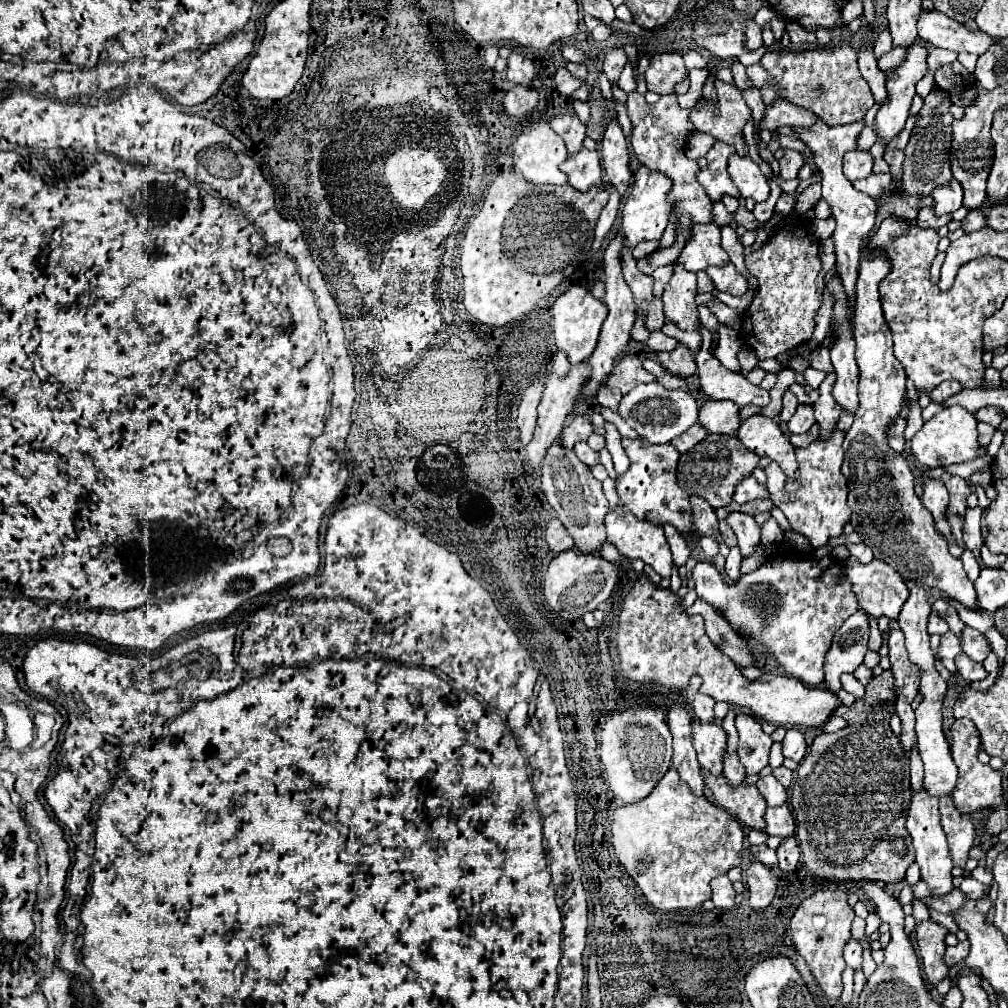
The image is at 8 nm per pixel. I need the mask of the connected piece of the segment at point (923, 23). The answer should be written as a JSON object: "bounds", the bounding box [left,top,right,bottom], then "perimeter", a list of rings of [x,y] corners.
{"bounds":[917,11,999,55],"perimeter":[[[931,11],[931,13],[921,13],[919,23],[917,23],[919,39],[933,45],[933,47],[943,47],[955,53],[967,51],[981,55],[989,49],[989,45],[999,43],[997,39],[991,39],[989,35],[981,31],[969,31],[965,25],[945,17],[943,13]]]}

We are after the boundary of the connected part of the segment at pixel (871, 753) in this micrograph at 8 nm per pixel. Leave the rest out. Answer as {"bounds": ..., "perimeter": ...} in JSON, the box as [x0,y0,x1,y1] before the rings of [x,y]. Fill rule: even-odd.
{"bounds":[791,671,915,883],"perimeter":[[[891,671],[873,677],[865,687],[865,695],[855,699],[851,707],[839,707],[835,713],[851,725],[837,733],[821,733],[815,737],[809,753],[799,763],[795,773],[791,811],[795,817],[795,837],[803,843],[803,863],[811,873],[829,881],[879,881],[897,883],[905,877],[907,867],[915,861],[909,833],[905,831],[905,817],[911,801],[909,757],[899,745],[899,739],[889,729],[891,713],[895,713],[895,691]]]}

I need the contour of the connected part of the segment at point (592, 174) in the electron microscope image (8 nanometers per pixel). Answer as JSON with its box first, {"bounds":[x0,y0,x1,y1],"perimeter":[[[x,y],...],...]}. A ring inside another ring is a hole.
{"bounds":[561,149,601,191],"perimeter":[[[581,149],[575,155],[569,155],[565,165],[561,165],[561,171],[567,175],[567,183],[573,189],[587,191],[591,185],[601,181],[601,163],[599,163],[599,153]]]}

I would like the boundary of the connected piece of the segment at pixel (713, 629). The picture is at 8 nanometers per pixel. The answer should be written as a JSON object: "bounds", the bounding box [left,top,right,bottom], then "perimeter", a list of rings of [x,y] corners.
{"bounds":[687,599,753,667],"perimeter":[[[697,599],[691,607],[687,607],[687,613],[689,615],[701,615],[705,619],[705,629],[707,629],[709,639],[715,645],[719,645],[721,651],[727,657],[731,657],[737,665],[741,665],[741,667],[753,665],[753,655],[751,655],[751,651],[747,647],[747,641],[741,639],[731,629],[731,625],[707,601]]]}

